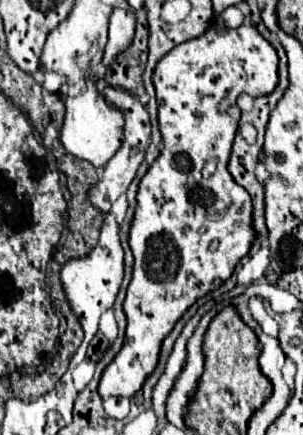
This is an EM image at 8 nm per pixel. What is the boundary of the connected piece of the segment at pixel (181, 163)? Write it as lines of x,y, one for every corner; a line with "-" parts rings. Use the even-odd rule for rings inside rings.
223,23
215,25
211,33
191,39
171,49
155,67
153,83
159,101
159,129
163,135
163,151
149,167
147,175
139,183
135,219
129,231
129,245
135,255
133,279
123,303
127,315
125,345
119,355
107,365
99,381
99,395
105,397
133,397
155,371
159,363
161,343
171,333
183,313
211,289
221,287
231,275
235,265
249,253
255,241
255,229
251,227
253,203
247,191
231,179
227,171
227,159
231,155
233,137
239,127
241,111
237,97
241,93
269,95
279,85
279,55
275,47
263,39
255,25
241,25
229,29
-
209,161
217,161
217,171
211,177
203,177
203,167
-
209,213
219,213
217,221
207,219

